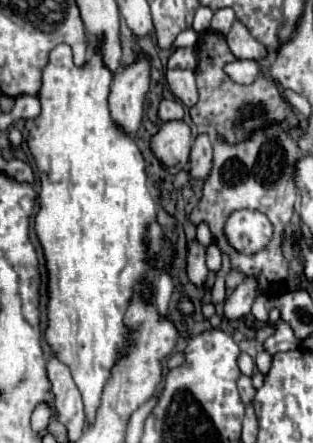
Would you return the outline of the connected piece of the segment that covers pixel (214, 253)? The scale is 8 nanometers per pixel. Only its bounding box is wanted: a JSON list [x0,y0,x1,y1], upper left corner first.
[206,243,220,273]

